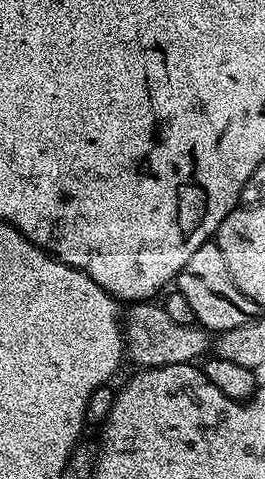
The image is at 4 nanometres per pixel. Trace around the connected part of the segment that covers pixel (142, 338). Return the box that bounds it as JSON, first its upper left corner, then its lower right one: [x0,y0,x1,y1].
[126,301,210,368]

